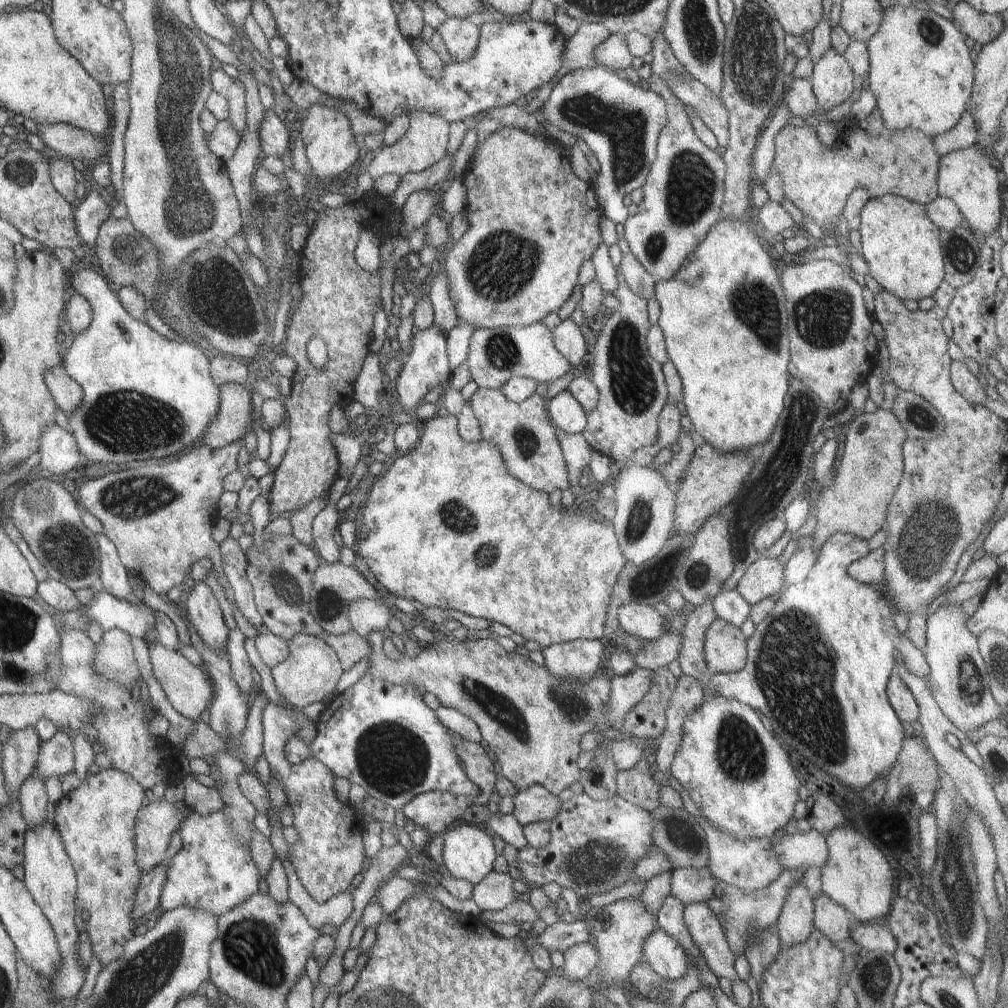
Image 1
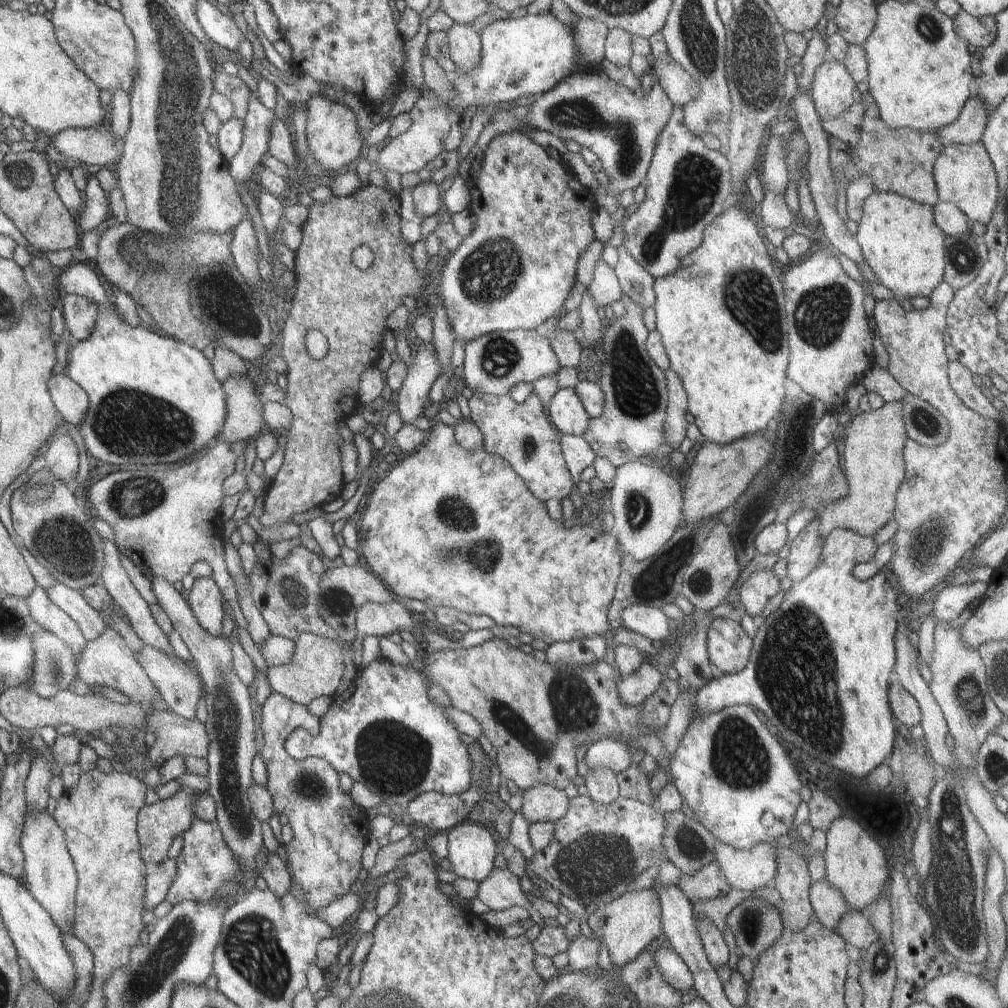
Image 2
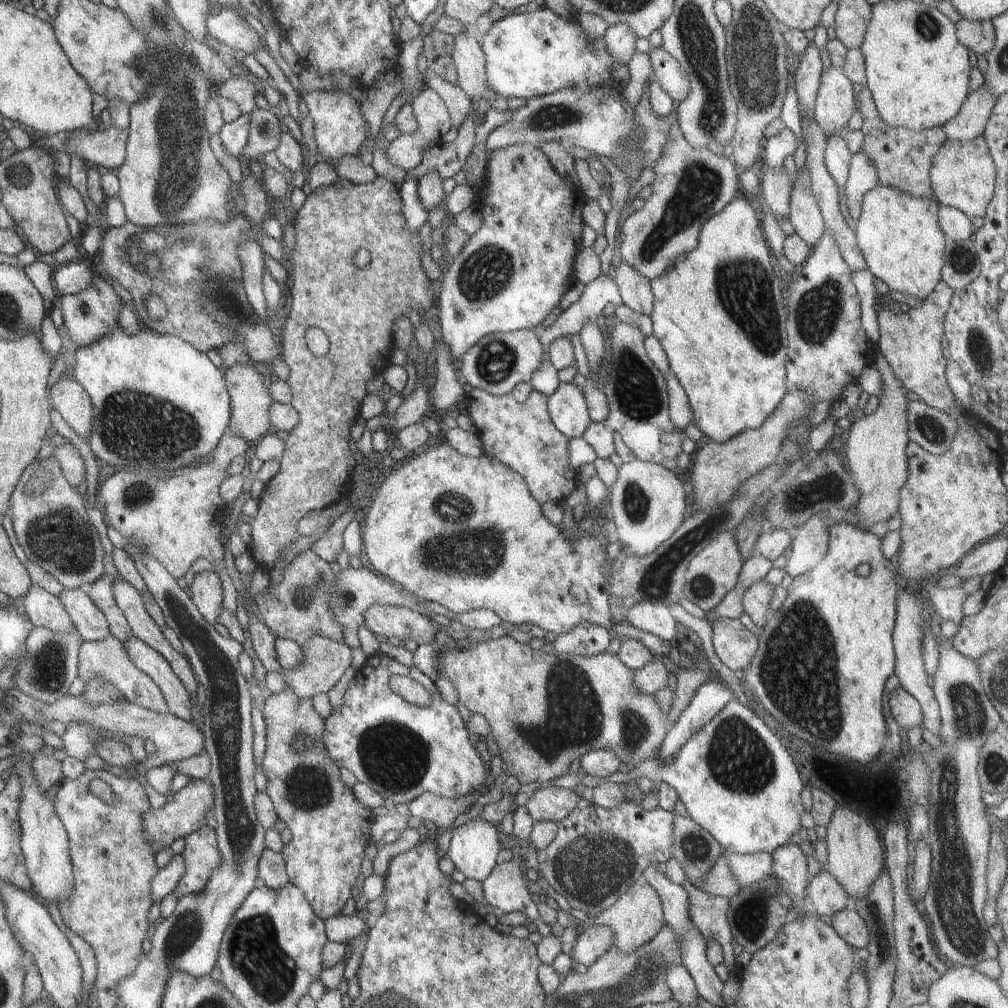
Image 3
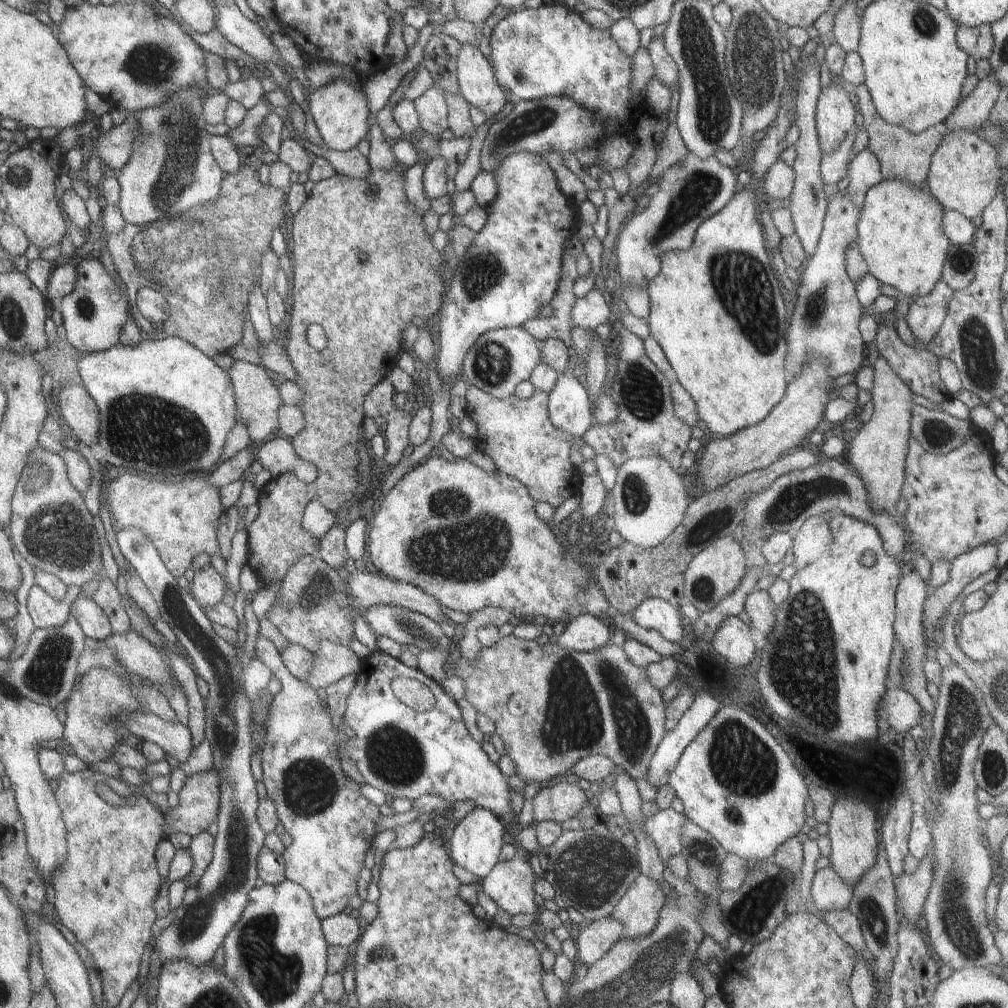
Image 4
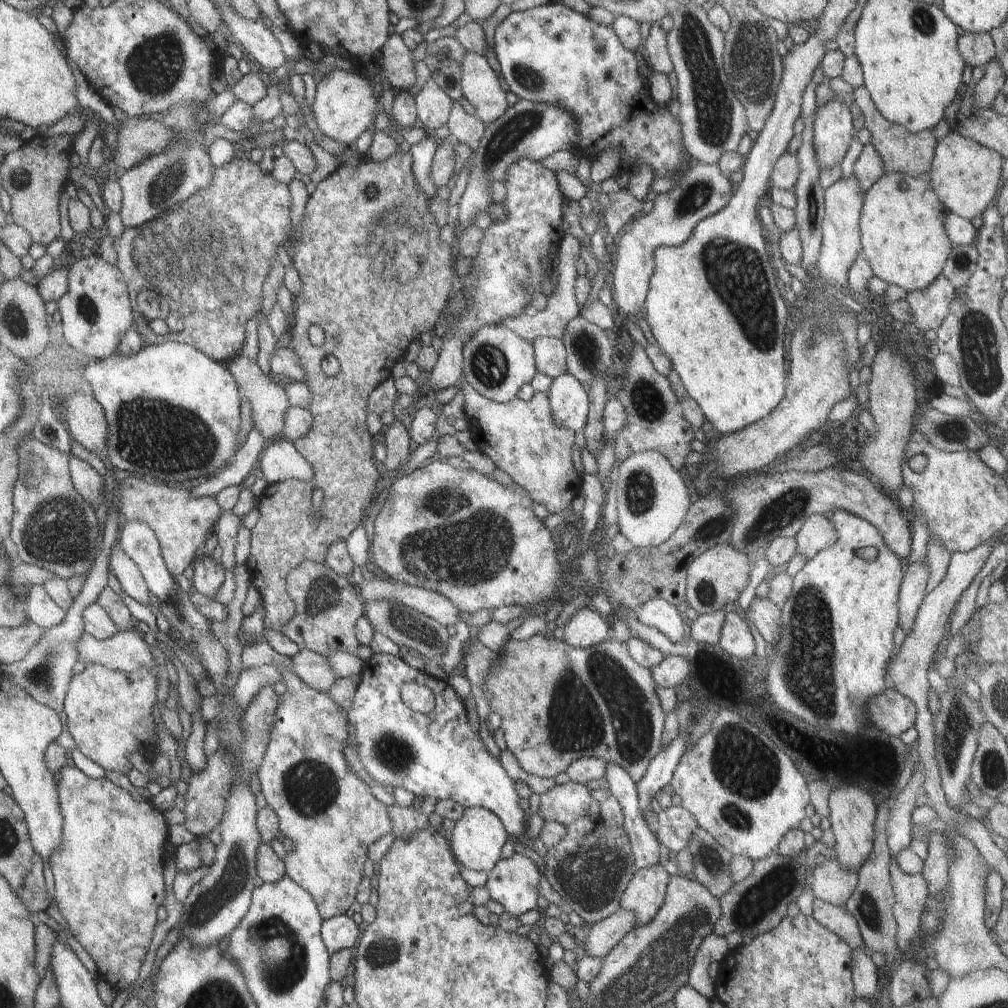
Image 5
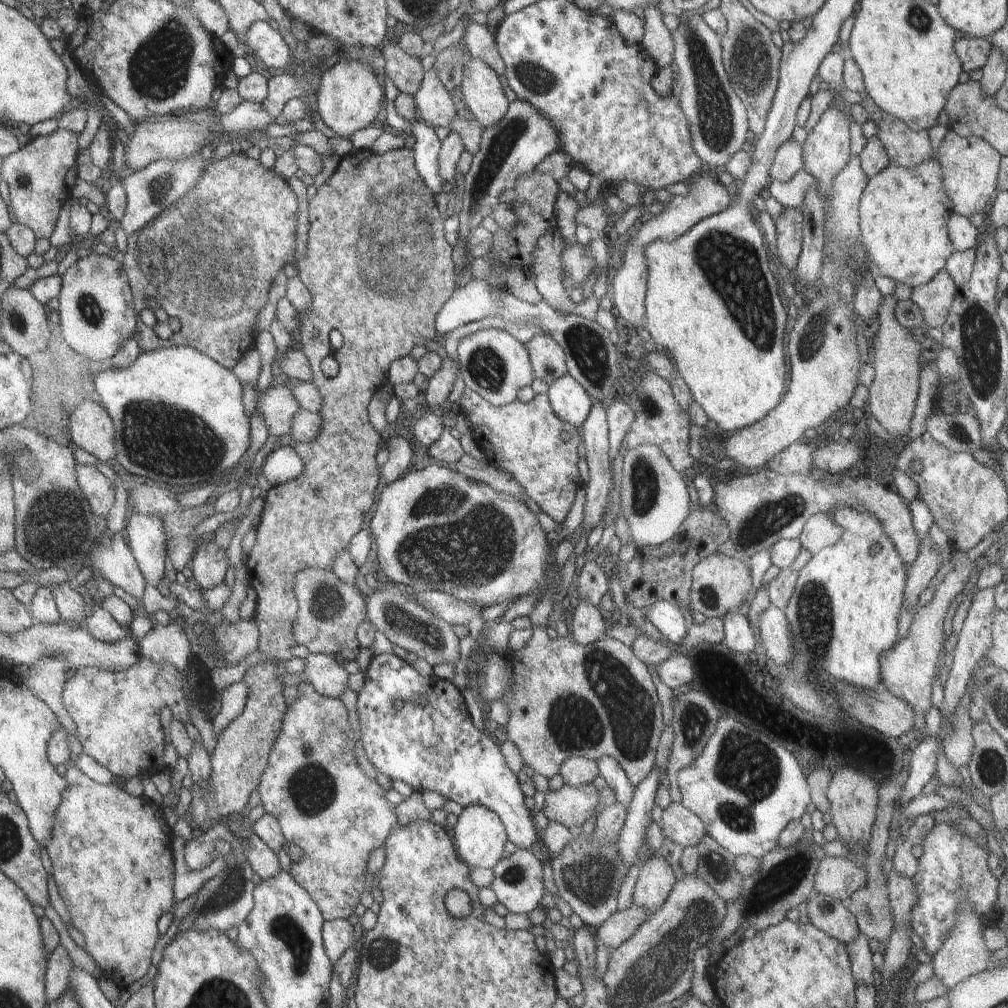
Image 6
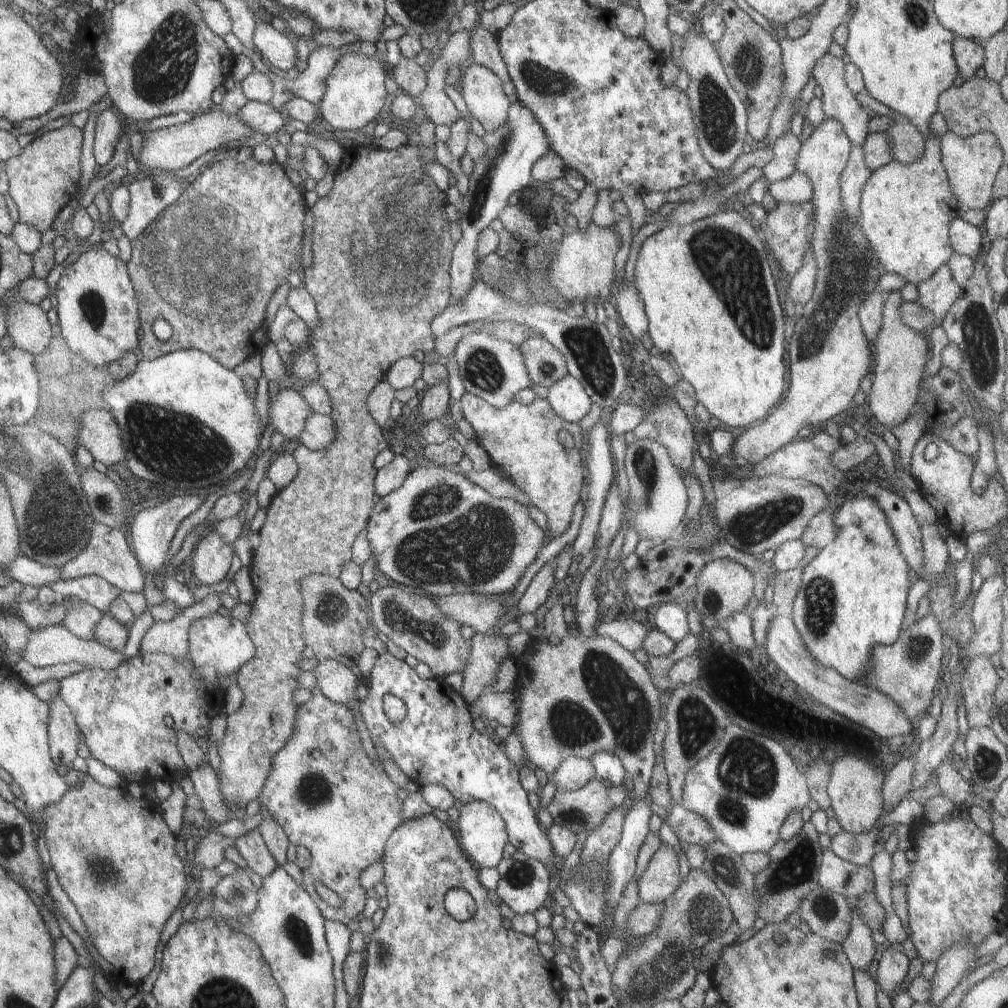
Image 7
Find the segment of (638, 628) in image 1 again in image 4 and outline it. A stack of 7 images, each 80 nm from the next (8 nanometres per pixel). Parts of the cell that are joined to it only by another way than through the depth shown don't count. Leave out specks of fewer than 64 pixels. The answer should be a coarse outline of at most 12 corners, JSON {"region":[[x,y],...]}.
{"region":[[660,597],[632,612],[646,630],[683,642],[682,614]]}

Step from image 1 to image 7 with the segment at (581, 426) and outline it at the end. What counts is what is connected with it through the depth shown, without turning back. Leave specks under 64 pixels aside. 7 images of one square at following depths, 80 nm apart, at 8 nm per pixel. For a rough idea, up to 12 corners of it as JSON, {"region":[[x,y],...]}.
{"region":[[570,374],[547,388],[546,400],[570,424],[592,406]]}

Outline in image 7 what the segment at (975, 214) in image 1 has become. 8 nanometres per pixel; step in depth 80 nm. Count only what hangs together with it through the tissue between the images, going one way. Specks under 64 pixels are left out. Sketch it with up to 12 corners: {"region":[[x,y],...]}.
{"region":[[984,131],[940,137],[940,156],[964,211],[986,211],[1007,158]]}

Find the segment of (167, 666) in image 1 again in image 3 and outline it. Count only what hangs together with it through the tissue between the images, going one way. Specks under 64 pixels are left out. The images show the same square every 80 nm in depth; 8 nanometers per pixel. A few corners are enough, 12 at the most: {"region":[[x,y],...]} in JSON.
{"region":[[136,637],[122,644],[160,687],[169,712],[190,720],[188,691],[164,657]]}

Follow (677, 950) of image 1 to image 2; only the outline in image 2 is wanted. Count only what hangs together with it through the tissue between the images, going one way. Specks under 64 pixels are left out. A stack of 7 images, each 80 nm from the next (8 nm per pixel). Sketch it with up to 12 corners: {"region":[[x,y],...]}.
{"region":[[672,946],[658,947],[661,976],[682,994],[692,993],[692,973]]}

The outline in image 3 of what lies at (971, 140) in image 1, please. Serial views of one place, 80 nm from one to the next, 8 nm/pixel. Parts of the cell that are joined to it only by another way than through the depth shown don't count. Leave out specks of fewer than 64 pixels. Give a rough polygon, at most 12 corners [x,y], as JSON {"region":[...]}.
{"region":[[986,85],[970,90],[947,138],[982,137],[996,101]]}

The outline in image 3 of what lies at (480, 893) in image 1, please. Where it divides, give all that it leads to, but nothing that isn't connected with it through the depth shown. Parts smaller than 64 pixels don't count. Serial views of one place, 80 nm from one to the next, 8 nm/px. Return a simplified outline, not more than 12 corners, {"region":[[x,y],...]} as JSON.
{"region":[[518,854],[482,882],[487,904],[540,922]]}

